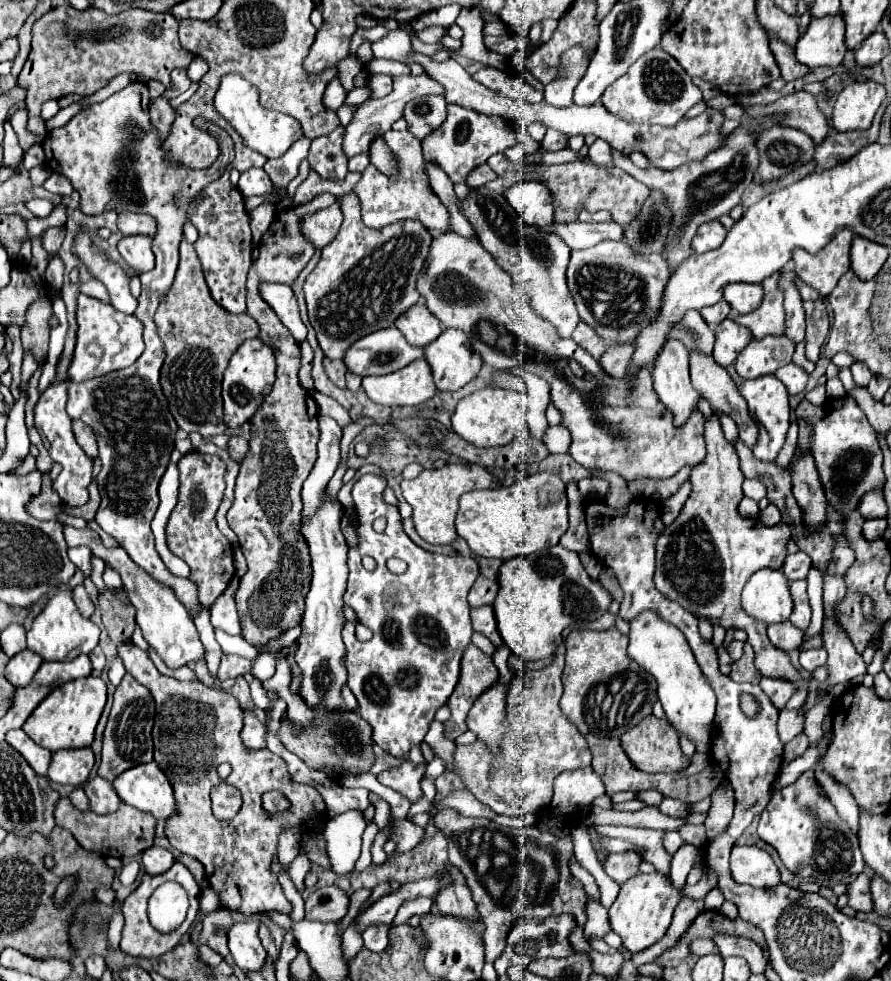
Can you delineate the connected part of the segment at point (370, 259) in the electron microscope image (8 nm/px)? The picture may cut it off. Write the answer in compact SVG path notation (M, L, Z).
M354 191L342 195L340 199L344 223L332 243L322 249L320 261L314 271L304 281L304 295L308 303L310 325L316 331L316 339L320 349L330 359L342 359L346 349L358 341L360 337L374 333L378 329L392 327L394 321L408 311L412 305L420 301L420 293L416 291L416 279L424 269L424 261L428 257L428 249L432 243L432 235L420 221L398 221L384 229L370 229L362 223L360 217L360 197Z

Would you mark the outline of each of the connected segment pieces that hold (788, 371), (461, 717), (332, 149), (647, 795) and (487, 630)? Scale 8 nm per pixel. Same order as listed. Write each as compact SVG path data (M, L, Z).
M796 363L784 365L784 367L778 369L774 375L786 385L786 389L788 389L790 395L802 393L804 387L806 387L806 383L808 383L808 373L806 373L800 365L796 365Z
M474 643L468 645L464 657L460 661L460 681L448 699L450 719L444 723L444 735L448 739L456 739L466 731L466 715L474 703L474 699L496 683L498 669L492 663L492 657L484 655Z
M340 125L330 135L312 139L312 147L307 156L309 167L322 178L342 181L348 173L348 157L344 157L340 149L340 141L344 141L344 129L346 127Z
M651 789L637 793L637 799L644 801L648 806L659 806L664 796L658 791Z
M482 605L480 609L472 609L472 627L474 631L486 635L494 647L502 645L502 637L496 629L496 617L494 617L494 609L490 605Z

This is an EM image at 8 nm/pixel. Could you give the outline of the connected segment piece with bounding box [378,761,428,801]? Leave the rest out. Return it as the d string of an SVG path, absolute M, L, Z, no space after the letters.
M404 761L400 767L384 771L378 775L378 781L394 791L398 791L400 795L404 795L408 801L420 801L420 797L424 797L422 789L420 789L420 777L426 771L426 761L420 765L414 765L412 761Z

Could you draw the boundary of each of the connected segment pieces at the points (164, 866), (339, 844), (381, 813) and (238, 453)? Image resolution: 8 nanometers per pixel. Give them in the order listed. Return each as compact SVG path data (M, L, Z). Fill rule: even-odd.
M150 847L142 853L142 865L146 869L146 873L150 875L158 875L158 873L164 873L172 867L174 863L174 857L168 849L162 849L162 847Z
M346 811L326 821L322 835L326 839L326 851L332 863L332 871L342 875L354 869L360 857L364 829L366 821L362 811Z
M370 793L370 801L376 803L376 815L374 815L374 821L378 823L380 829L384 829L386 823L388 823L388 803L382 801L382 799L380 799L378 795L374 795L374 793Z
M240 437L230 439L228 447L230 447L230 457L232 457L236 463L240 463L240 461L248 455L248 449L250 449L248 441L246 441L246 439L240 439Z

